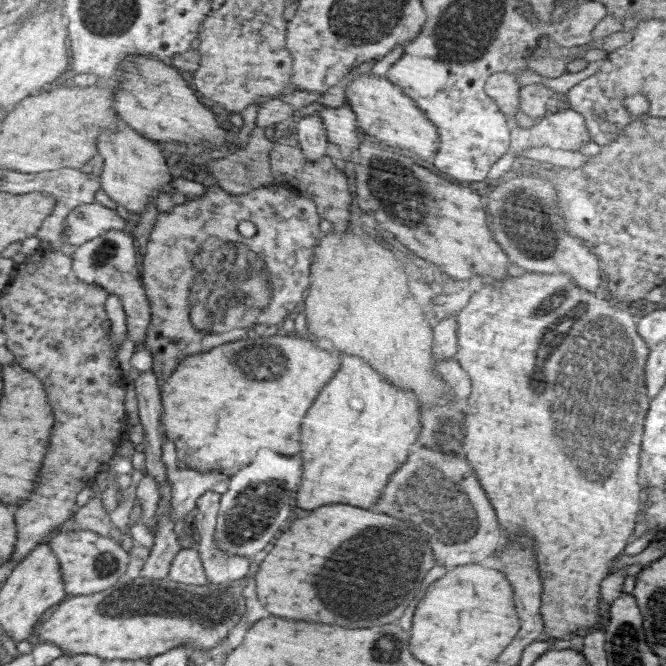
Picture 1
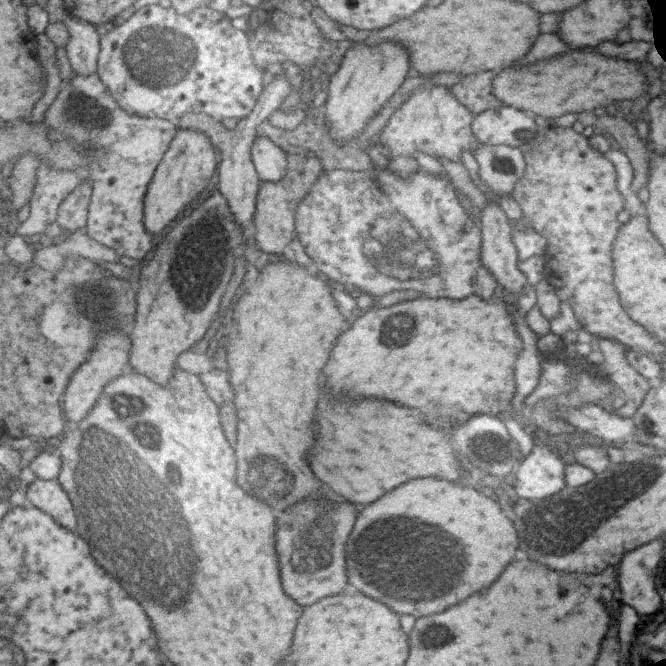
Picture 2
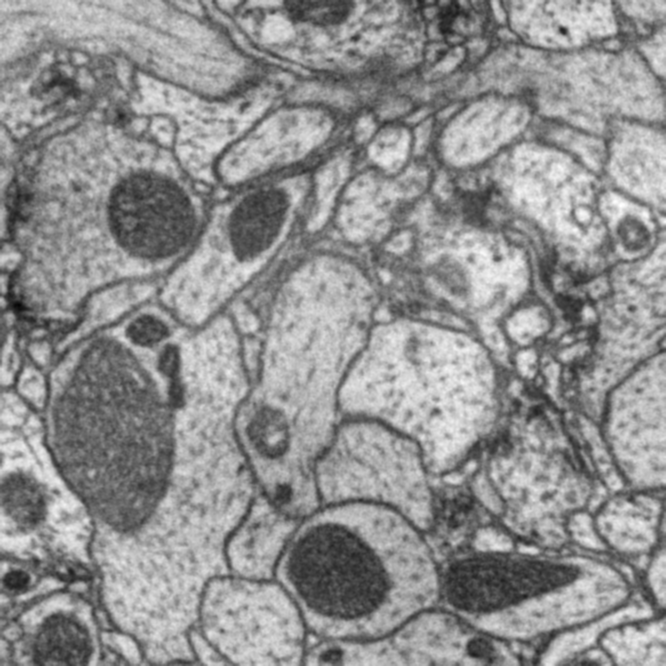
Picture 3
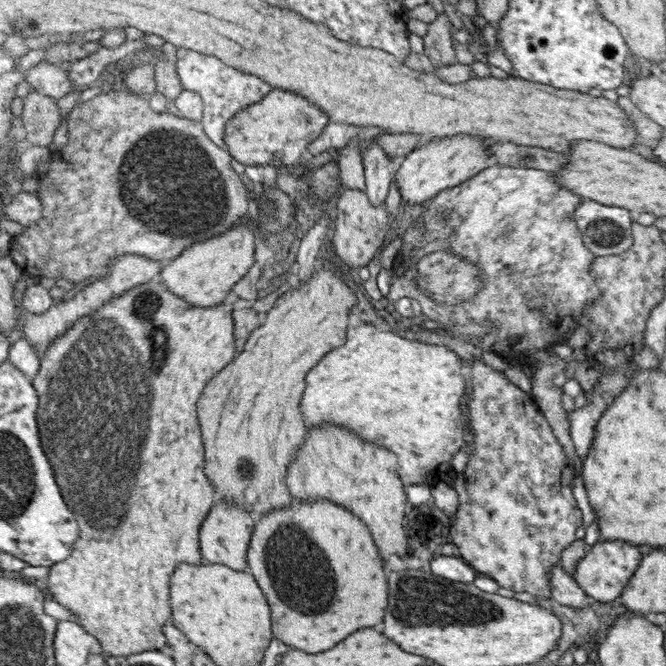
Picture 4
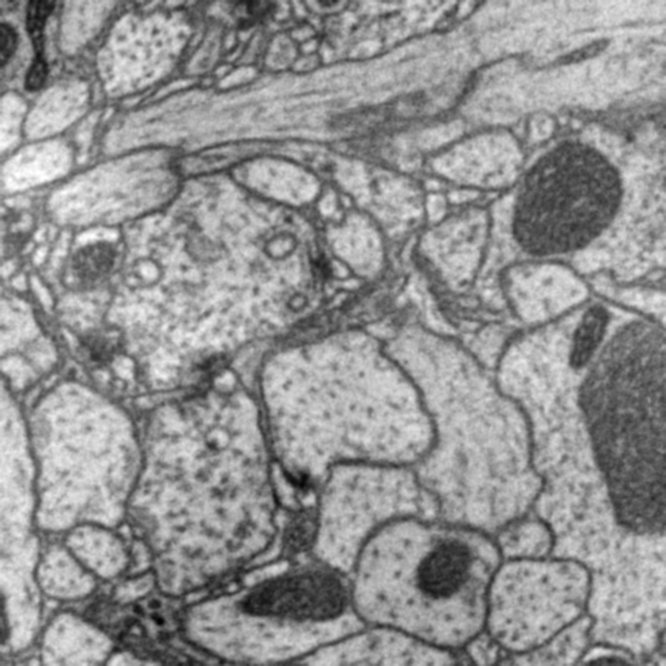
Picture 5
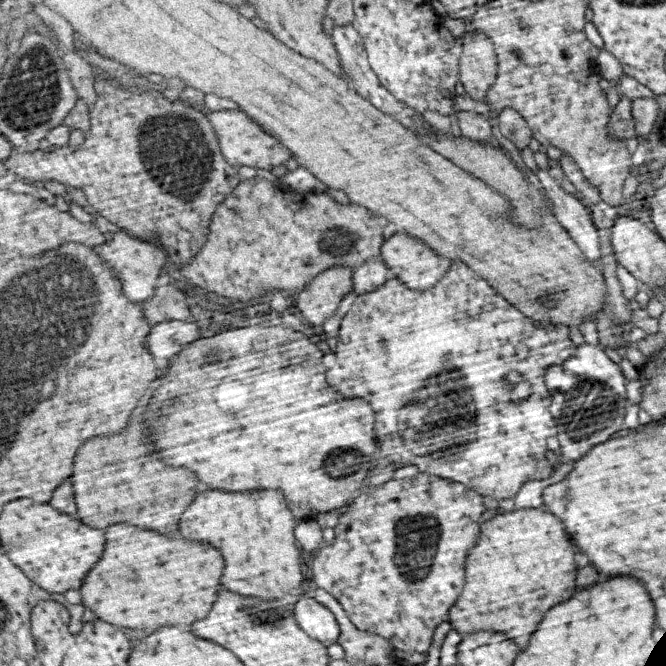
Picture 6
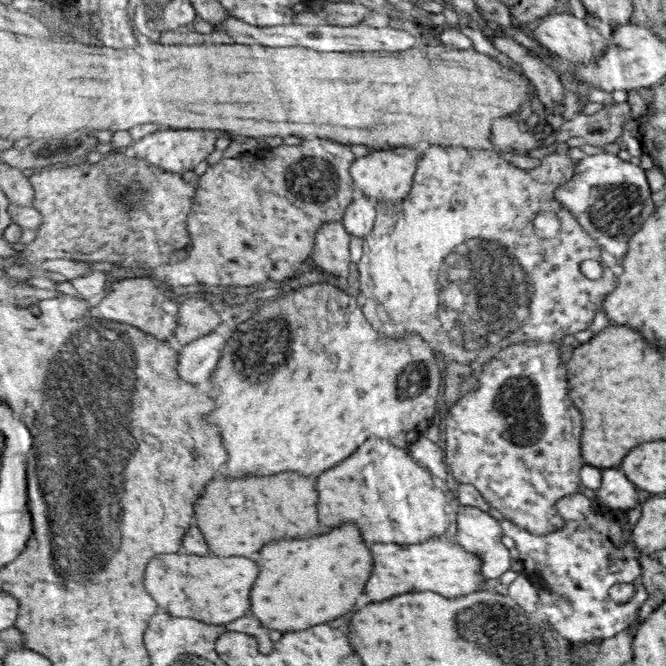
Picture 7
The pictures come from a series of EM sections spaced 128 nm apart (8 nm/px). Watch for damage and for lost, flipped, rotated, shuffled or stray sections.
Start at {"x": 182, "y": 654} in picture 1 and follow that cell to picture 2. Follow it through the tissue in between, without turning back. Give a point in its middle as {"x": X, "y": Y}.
{"x": 637, "y": 570}

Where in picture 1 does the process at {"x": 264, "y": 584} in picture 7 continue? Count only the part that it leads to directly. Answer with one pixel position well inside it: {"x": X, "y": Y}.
{"x": 362, "y": 566}

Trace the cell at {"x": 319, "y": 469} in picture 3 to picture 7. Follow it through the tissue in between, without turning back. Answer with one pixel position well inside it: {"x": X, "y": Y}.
{"x": 396, "y": 500}

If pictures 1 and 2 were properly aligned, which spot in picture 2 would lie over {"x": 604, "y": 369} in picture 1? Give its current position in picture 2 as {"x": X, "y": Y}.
{"x": 109, "y": 487}

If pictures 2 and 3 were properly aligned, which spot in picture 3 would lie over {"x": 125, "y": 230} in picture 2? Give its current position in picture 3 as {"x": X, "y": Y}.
{"x": 209, "y": 157}

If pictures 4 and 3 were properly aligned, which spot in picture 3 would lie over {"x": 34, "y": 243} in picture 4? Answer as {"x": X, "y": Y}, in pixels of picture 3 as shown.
{"x": 34, "y": 287}

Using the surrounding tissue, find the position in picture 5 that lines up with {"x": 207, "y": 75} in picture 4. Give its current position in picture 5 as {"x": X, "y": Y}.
{"x": 526, "y": 92}

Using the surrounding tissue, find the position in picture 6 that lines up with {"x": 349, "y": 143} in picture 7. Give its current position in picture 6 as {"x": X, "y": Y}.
{"x": 388, "y": 226}

